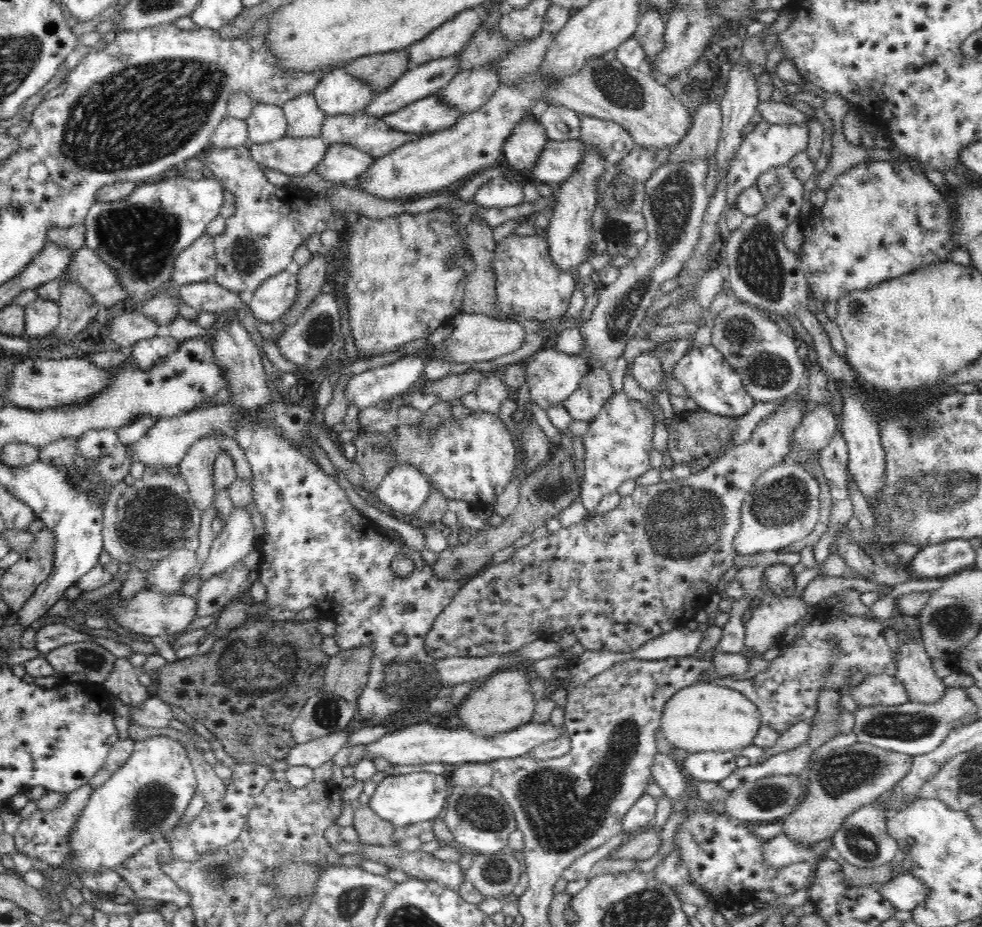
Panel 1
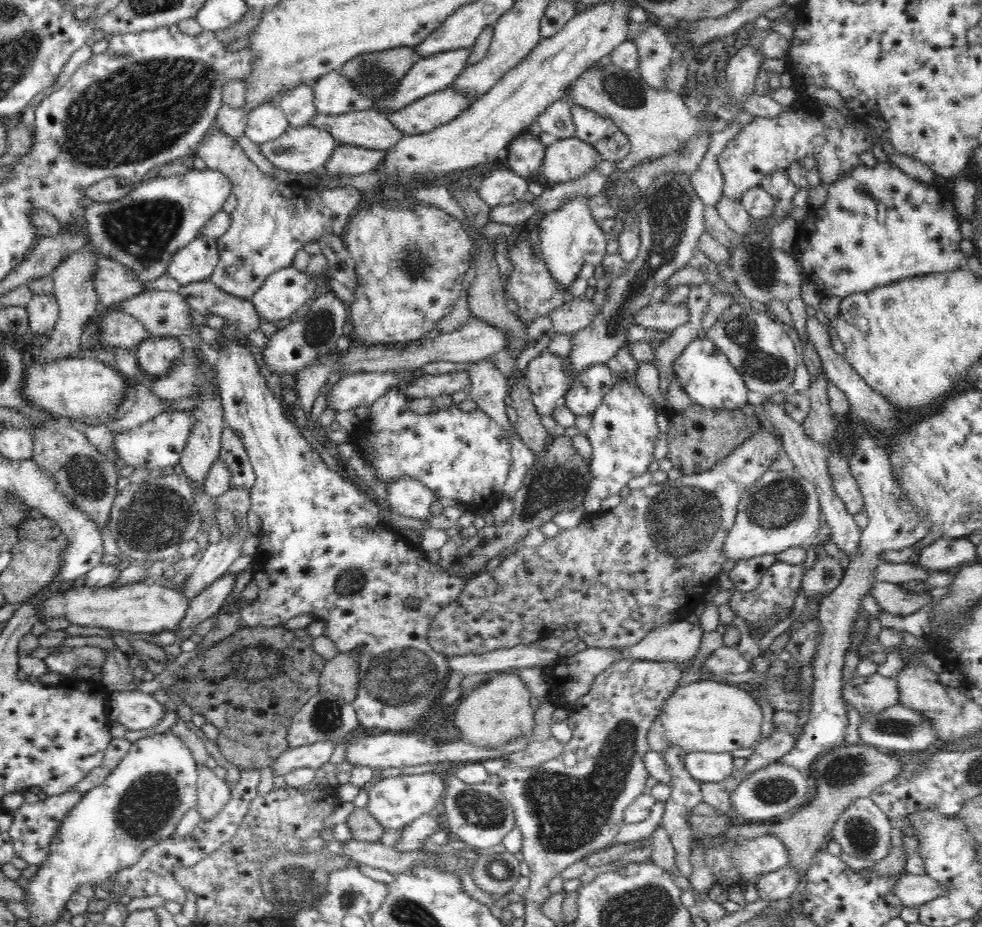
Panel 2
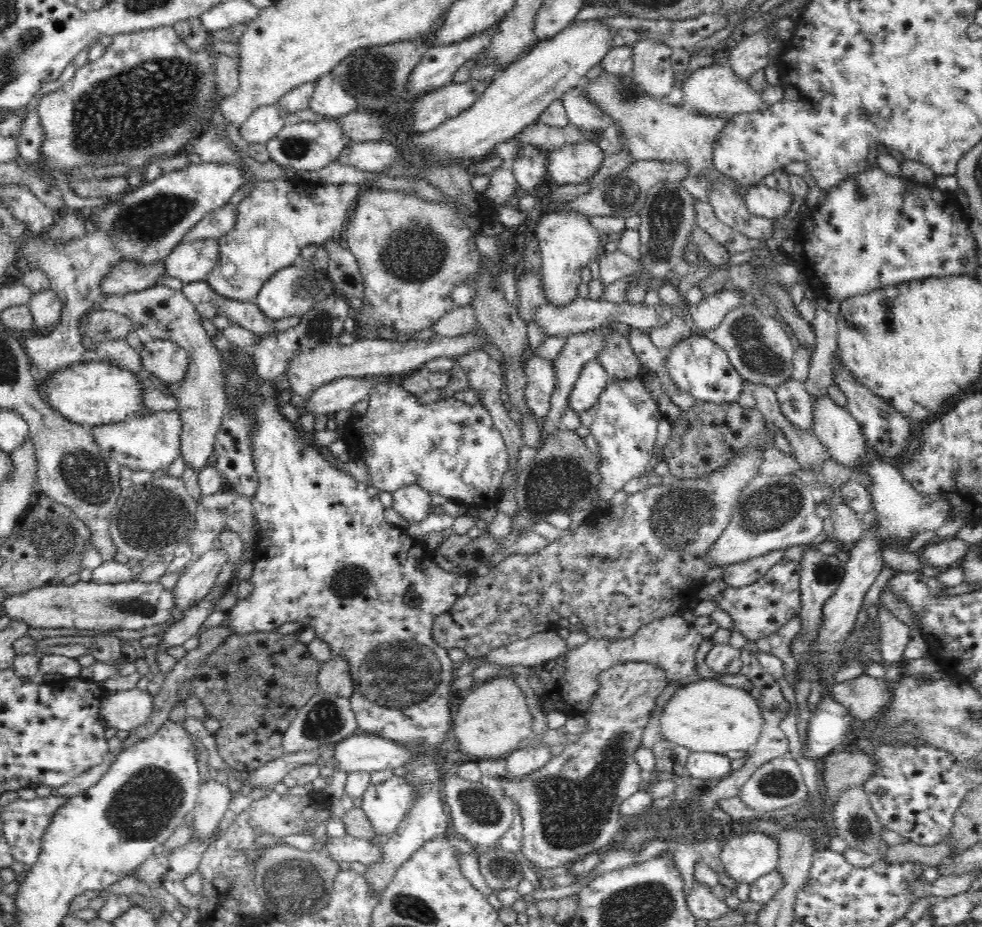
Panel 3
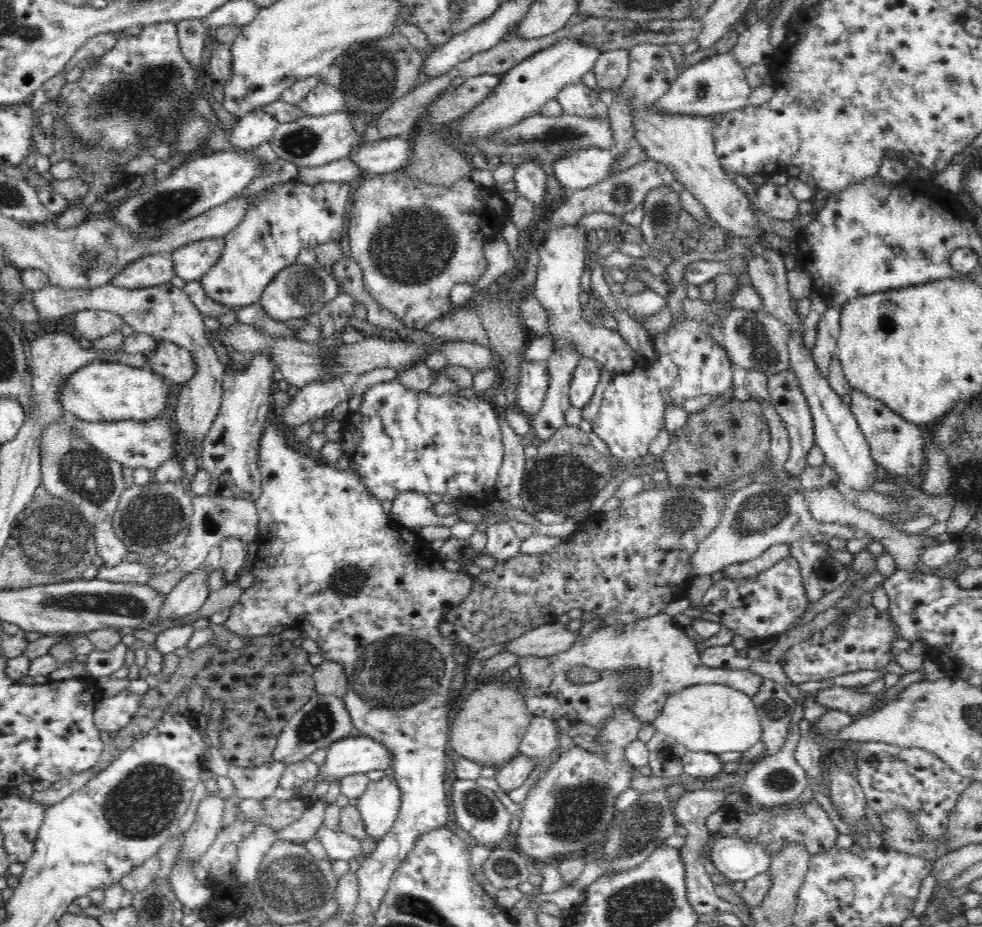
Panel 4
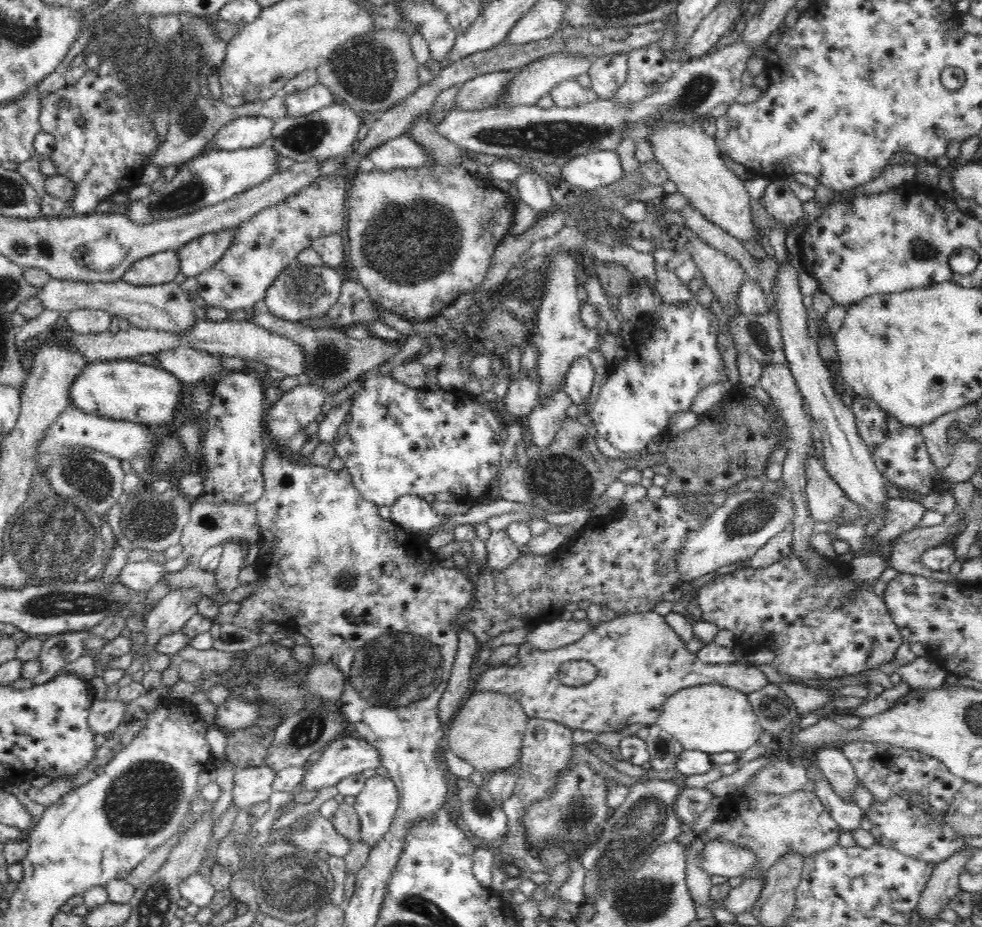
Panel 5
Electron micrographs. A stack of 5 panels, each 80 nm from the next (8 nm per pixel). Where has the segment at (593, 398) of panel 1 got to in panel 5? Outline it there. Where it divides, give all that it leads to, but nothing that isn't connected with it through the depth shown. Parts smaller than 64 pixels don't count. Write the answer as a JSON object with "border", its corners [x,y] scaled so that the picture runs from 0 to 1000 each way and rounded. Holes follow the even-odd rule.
{"border":[[[593,384],[584,389],[575,408],[574,421],[585,436],[591,438],[601,427],[606,406],[601,386]]]}

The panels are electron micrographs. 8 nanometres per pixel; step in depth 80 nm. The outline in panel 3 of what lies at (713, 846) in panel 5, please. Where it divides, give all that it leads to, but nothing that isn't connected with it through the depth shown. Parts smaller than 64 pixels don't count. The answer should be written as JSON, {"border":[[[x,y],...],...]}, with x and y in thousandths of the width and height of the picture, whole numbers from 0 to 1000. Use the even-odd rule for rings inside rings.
{"border":[[[760,898],[746,902],[733,917],[733,928],[751,954],[766,954],[792,934],[793,908],[777,898]]]}

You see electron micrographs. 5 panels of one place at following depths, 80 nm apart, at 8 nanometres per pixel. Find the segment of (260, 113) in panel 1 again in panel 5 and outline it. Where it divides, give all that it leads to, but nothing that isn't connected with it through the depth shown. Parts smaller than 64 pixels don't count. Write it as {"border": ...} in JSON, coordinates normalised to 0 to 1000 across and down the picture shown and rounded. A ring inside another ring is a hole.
{"border":[[[268,125],[240,127],[222,140],[216,151],[219,154],[217,161],[237,163],[263,157],[275,152],[278,138],[278,128]]]}

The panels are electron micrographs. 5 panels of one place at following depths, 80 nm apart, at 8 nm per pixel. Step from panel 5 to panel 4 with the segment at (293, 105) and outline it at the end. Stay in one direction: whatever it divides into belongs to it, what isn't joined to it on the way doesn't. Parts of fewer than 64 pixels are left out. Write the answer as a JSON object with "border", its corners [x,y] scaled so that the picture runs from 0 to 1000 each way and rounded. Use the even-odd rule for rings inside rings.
{"border":[[[328,86],[301,115],[305,120],[310,120],[314,125],[330,125],[330,123],[356,119],[350,100],[345,98],[340,92],[330,90]]]}

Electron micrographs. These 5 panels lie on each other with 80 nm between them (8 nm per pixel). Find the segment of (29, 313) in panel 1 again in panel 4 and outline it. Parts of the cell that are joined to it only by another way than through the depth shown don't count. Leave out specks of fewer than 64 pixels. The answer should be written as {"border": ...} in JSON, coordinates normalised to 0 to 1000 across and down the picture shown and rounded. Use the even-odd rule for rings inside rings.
{"border":[[[174,304],[145,312],[120,311],[108,306],[96,314],[77,314],[50,307],[41,314],[35,314],[34,320],[30,324],[33,324],[37,331],[40,345],[56,345],[65,339],[89,333],[108,334],[122,340],[137,358],[152,360],[160,367],[172,367],[192,378],[196,386],[200,387],[198,388],[200,403],[198,403],[198,408],[184,414],[177,449],[179,449],[182,466],[185,466],[185,470],[192,477],[193,488],[197,488],[204,496],[208,475],[226,438],[226,413],[228,413],[233,397],[226,393],[218,374],[210,366],[208,342],[187,316],[187,313],[179,311]]]}

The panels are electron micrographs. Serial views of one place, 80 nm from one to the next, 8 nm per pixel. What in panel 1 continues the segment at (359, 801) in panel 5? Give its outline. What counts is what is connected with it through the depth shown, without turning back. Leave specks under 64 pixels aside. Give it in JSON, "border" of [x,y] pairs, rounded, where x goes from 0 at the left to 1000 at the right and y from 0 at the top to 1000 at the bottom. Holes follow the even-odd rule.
{"border":[[[420,833],[411,837],[389,836],[384,841],[384,847],[375,869],[379,871],[387,882],[407,893],[407,891],[418,891],[418,889],[432,887],[432,885],[441,885],[446,880],[452,874],[459,845],[455,836]]]}

